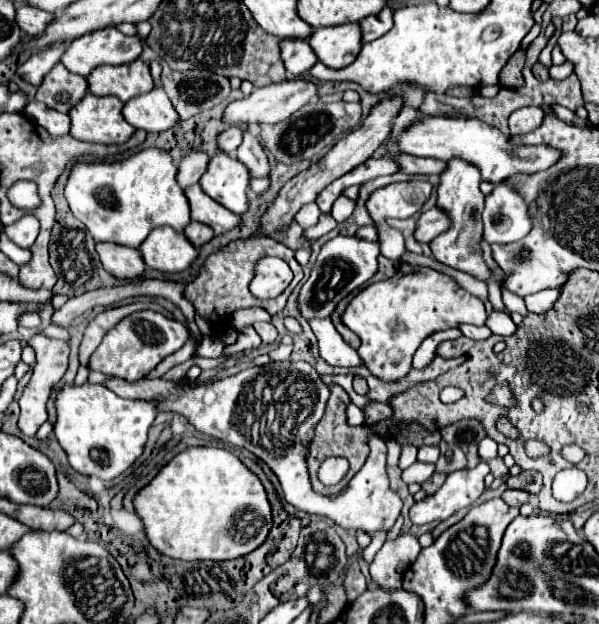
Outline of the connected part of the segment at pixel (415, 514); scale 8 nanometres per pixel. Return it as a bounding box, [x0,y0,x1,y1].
[410,463,490,525]

